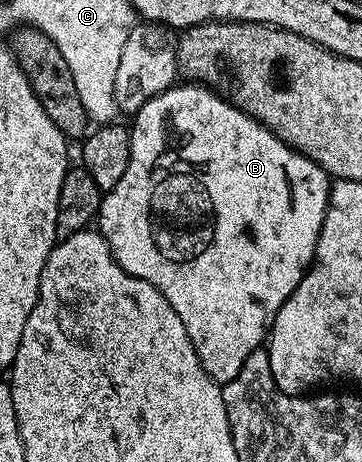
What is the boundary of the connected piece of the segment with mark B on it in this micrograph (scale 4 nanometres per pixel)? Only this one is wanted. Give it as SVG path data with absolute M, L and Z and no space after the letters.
M179 82L166 88L161 94L149 98L141 110L134 113L131 129L131 153L129 166L125 166L125 174L113 190L109 190L99 201L97 231L107 240L111 257L119 263L121 270L131 276L149 282L165 299L173 310L177 310L177 318L185 325L185 334L189 334L189 342L193 342L193 350L199 359L199 365L222 386L233 382L237 374L241 374L241 366L245 366L245 358L264 347L270 333L271 324L277 318L277 310L285 306L289 294L297 290L303 273L311 266L317 250L317 238L321 234L321 222L325 222L325 210L329 202L332 181L327 173L321 170L309 158L295 152L281 138L277 138L263 124L257 123L249 114L245 114L237 106L223 99L213 88L198 82Z

